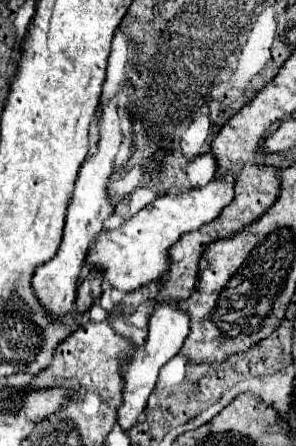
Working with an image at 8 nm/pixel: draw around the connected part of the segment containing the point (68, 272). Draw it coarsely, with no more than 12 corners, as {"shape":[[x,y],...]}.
{"shape":[[124,84],[100,116],[56,256],[32,290],[52,320],[74,308],[90,244],[112,216],[110,174],[132,154]]}

